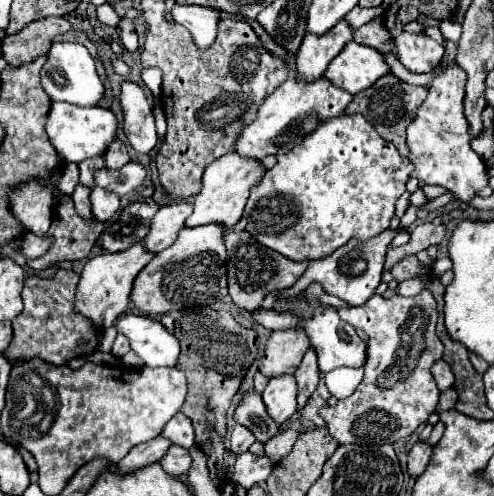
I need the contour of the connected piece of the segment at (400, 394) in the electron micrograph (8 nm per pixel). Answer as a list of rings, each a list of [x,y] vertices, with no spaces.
[[[422,291],[416,297],[382,297],[374,295],[370,297],[362,307],[350,307],[350,309],[340,309],[340,317],[348,321],[352,327],[362,327],[368,337],[370,337],[370,349],[366,349],[366,373],[358,389],[346,397],[340,399],[334,407],[320,407],[318,413],[326,421],[326,427],[330,435],[340,443],[396,443],[398,439],[404,439],[416,431],[420,423],[426,423],[430,413],[434,413],[434,407],[438,403],[440,391],[430,375],[430,367],[442,357],[444,345],[440,343],[436,335],[436,301],[430,291]]]

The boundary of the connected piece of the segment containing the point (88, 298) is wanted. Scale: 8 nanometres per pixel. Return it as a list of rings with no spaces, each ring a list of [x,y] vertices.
[[[138,243],[122,253],[102,253],[98,257],[88,259],[80,273],[74,311],[84,315],[86,319],[90,319],[94,323],[94,327],[98,327],[100,331],[112,327],[114,321],[118,319],[118,315],[128,311],[132,281],[136,279],[136,275],[146,267],[146,263],[152,257],[154,257],[152,253],[144,251],[144,243]]]

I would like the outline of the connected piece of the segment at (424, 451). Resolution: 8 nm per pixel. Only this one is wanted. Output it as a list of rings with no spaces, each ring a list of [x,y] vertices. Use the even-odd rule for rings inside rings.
[[[416,443],[410,453],[408,453],[408,475],[410,477],[420,477],[422,471],[426,469],[428,465],[428,459],[430,459],[430,453],[432,453],[432,445],[428,443]]]

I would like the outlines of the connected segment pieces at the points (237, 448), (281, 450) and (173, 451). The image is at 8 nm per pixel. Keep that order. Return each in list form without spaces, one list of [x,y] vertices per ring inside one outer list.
[[[234,425],[232,433],[230,433],[230,451],[240,455],[244,451],[248,451],[248,447],[254,443],[254,435],[242,427],[242,425]]]
[[[293,429],[277,434],[264,444],[265,455],[277,463],[291,451],[298,435],[299,432]]]
[[[172,445],[172,447],[168,449],[168,453],[164,455],[164,459],[160,461],[160,465],[162,465],[162,469],[164,469],[166,473],[170,473],[170,475],[184,475],[184,473],[190,469],[192,459],[190,459],[188,449],[178,447],[178,445]]]

